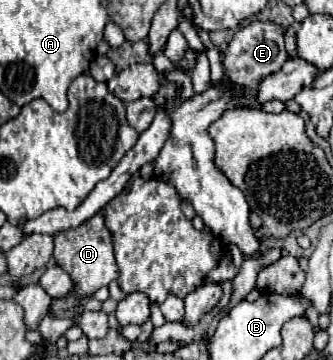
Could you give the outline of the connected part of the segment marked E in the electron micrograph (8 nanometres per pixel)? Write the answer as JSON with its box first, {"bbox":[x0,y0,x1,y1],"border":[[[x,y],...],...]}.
{"bbox":[223,22,287,96],"border":[[[251,22],[249,26],[235,32],[223,54],[223,72],[233,88],[243,92],[245,96],[257,96],[259,84],[265,76],[275,74],[287,60],[283,28],[275,22]]]}

